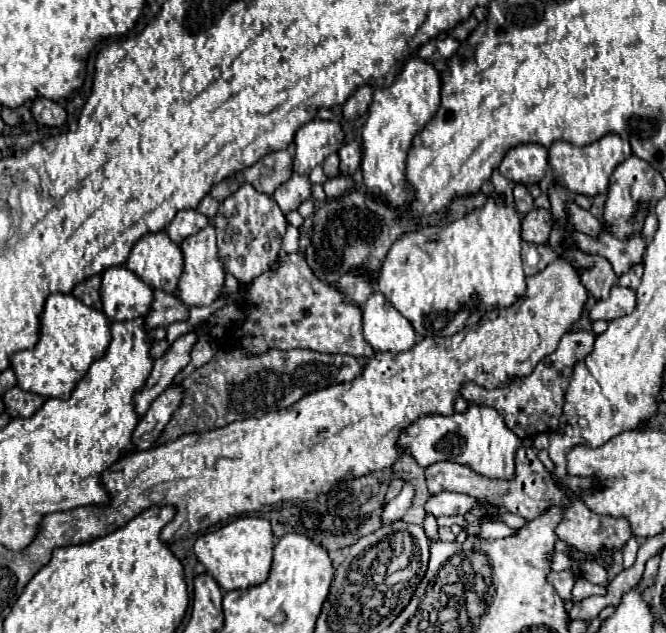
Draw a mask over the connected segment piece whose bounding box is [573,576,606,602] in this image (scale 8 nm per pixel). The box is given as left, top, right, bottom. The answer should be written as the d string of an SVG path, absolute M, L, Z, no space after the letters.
M577 576L575 588L573 588L573 602L579 602L579 600L583 600L583 598L587 598L587 596L593 596L593 594L605 595L606 588L587 582L583 576Z

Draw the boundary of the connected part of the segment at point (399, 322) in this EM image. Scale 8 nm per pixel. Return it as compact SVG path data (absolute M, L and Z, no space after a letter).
M373 292L363 308L363 336L375 352L407 352L417 334L381 292Z

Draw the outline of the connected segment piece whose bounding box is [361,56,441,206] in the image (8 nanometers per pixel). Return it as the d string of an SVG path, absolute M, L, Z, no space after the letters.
M409 56L399 70L395 82L387 88L377 88L373 102L369 106L369 118L363 126L363 182L367 194L381 192L381 196L391 206L403 206L409 202L409 192L405 184L405 158L407 150L417 132L431 120L439 108L439 72L427 60L419 56Z

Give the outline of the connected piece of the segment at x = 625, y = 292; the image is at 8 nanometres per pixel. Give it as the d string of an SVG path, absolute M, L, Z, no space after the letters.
M615 286L607 300L599 300L591 308L589 316L591 316L591 320L615 320L619 316L625 316L625 314L633 312L635 306L637 306L635 290L633 288Z

